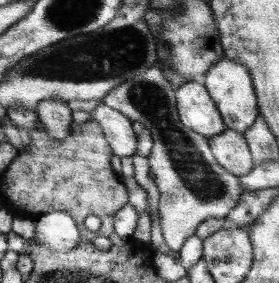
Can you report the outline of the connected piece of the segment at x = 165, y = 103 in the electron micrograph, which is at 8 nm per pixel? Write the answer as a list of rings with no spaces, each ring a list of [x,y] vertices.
[[[157,65],[110,89],[102,103],[143,124],[151,132],[154,142],[147,161],[159,191],[159,225],[165,243],[177,253],[179,261],[180,249],[186,239],[195,237],[195,230],[201,221],[210,217],[225,219],[237,205],[237,200],[244,193],[239,179],[217,163],[207,136],[181,123],[176,108],[176,90]]]

